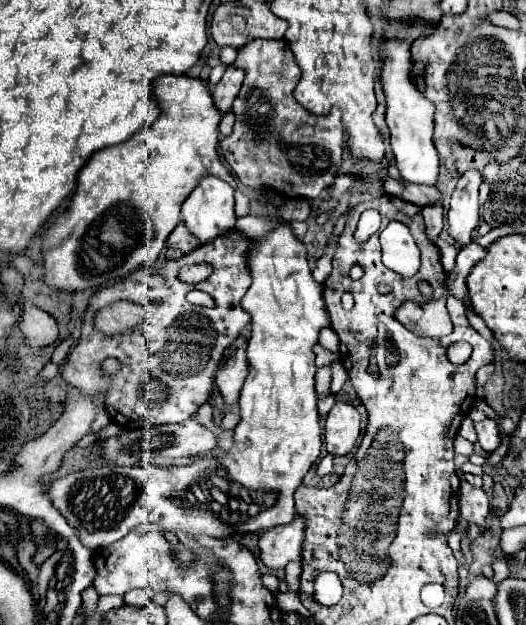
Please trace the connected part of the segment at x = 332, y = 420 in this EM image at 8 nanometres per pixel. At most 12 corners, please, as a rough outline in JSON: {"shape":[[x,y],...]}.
{"shape":[[336,401],[324,425],[326,451],[348,455],[360,437],[360,413]]}

